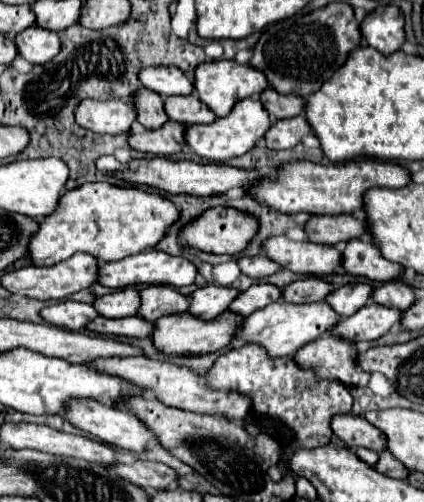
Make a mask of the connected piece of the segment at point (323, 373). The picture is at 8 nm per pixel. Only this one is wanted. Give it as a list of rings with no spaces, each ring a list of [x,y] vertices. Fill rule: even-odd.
[[[329,334],[301,346],[293,360],[299,368],[315,372],[317,378],[335,378],[345,386],[367,386],[369,380],[367,372],[355,368],[353,344]]]

